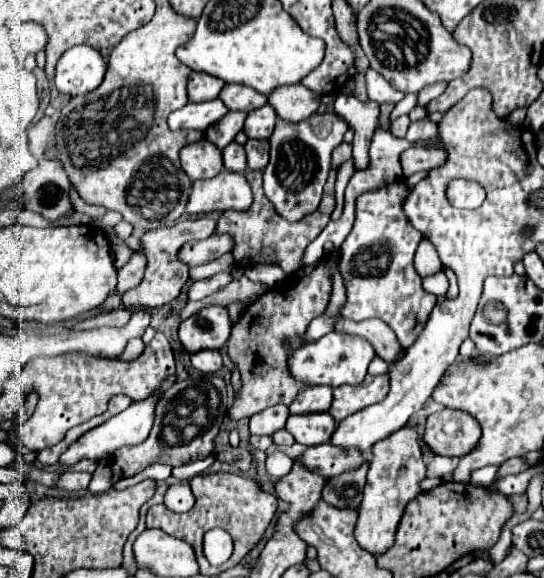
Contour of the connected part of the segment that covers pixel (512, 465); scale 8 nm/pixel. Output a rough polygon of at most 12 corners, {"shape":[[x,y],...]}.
{"shape":[[520,457],[500,465],[498,477],[528,469]]}

